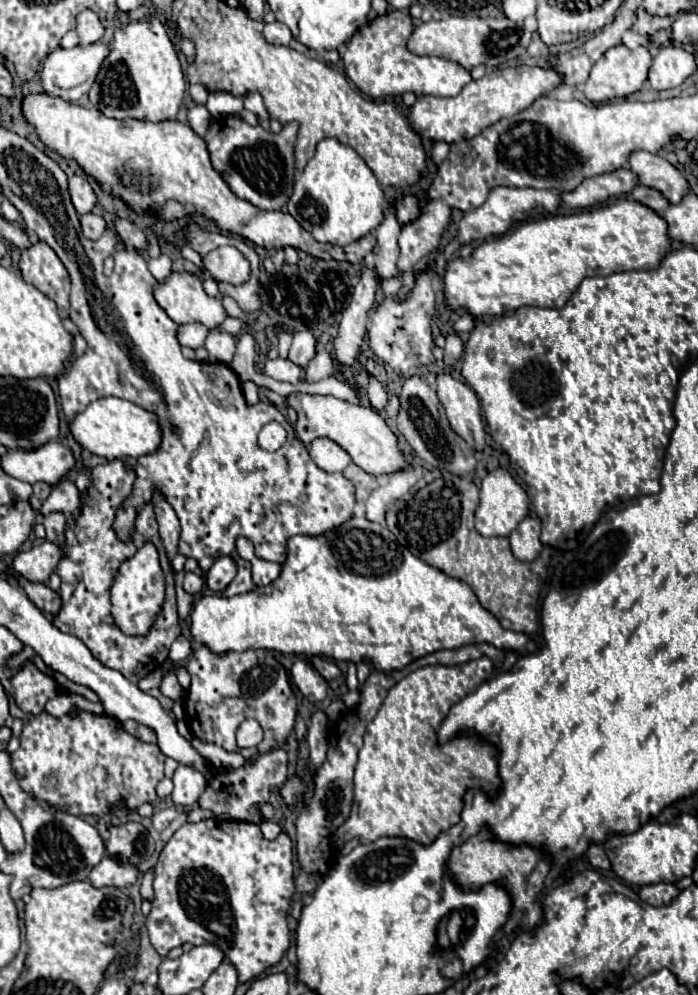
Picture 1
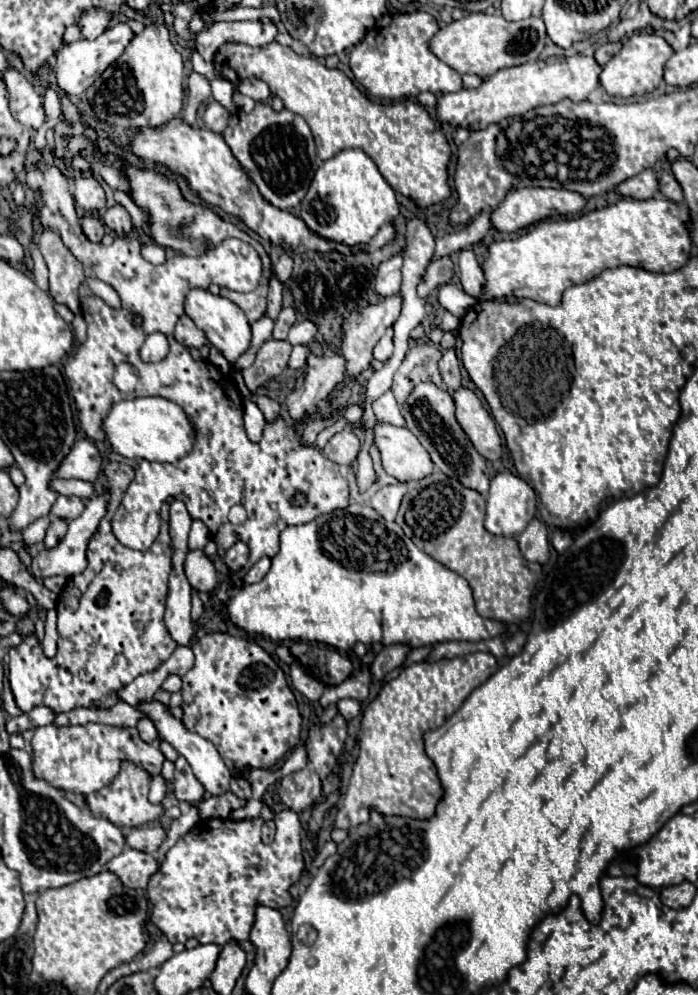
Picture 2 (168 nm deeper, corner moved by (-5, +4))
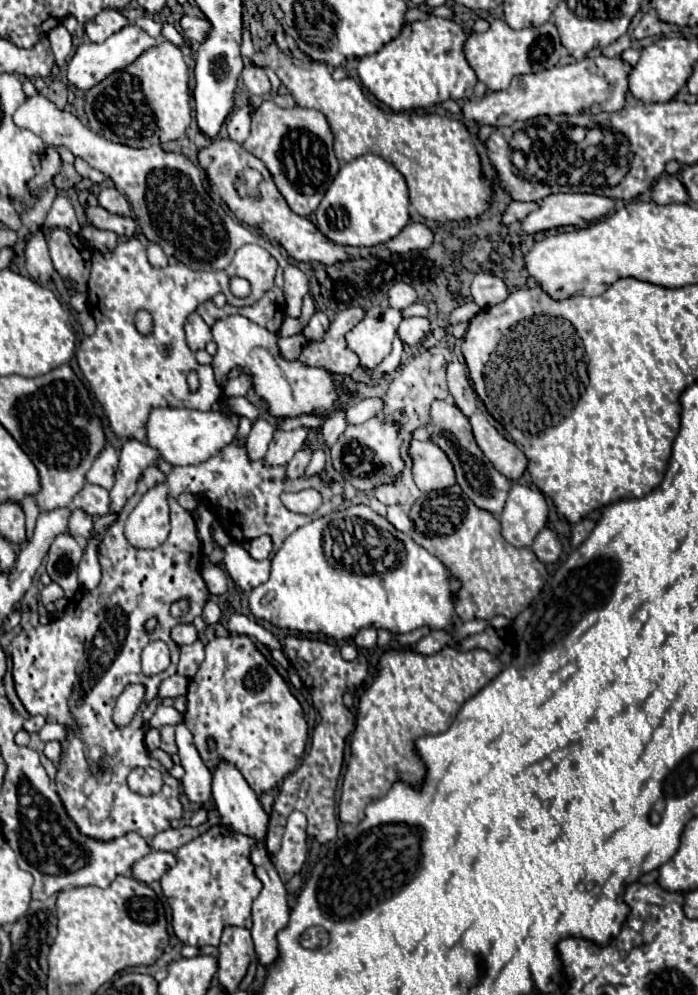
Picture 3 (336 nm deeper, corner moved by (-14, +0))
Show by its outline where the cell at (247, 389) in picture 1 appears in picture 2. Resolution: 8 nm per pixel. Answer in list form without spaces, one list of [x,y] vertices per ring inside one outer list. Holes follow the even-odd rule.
[[[267,340],[261,346],[261,350],[257,352],[257,358],[255,358],[253,366],[241,372],[243,380],[245,380],[245,386],[249,388],[249,392],[255,392],[269,378],[279,376],[281,372],[277,372],[277,368],[285,368],[287,366],[289,352],[291,352],[291,344],[289,342]]]

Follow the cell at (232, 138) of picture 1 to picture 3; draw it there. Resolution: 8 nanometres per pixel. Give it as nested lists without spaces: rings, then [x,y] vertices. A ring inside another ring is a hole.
[[[264,100],[254,112],[252,134],[242,146],[268,166],[280,194],[300,216],[310,216],[318,208],[324,192],[340,168],[340,162],[334,154],[332,128],[326,116],[312,108],[296,106],[286,110],[272,100]]]

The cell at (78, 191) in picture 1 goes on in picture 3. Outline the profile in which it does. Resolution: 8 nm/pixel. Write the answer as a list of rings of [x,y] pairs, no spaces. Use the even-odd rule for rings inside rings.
[[[102,186],[100,194],[98,194],[98,204],[112,214],[120,214],[120,216],[132,214],[126,196],[122,192],[118,192],[114,186]]]

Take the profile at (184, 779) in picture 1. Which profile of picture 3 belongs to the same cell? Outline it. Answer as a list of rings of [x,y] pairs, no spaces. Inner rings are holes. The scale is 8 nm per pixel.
[[[184,722],[176,724],[176,744],[178,744],[178,756],[186,770],[182,778],[184,794],[190,802],[208,806],[212,802],[212,774],[202,762],[200,754],[196,752],[196,746],[192,742],[192,734],[184,726]]]

